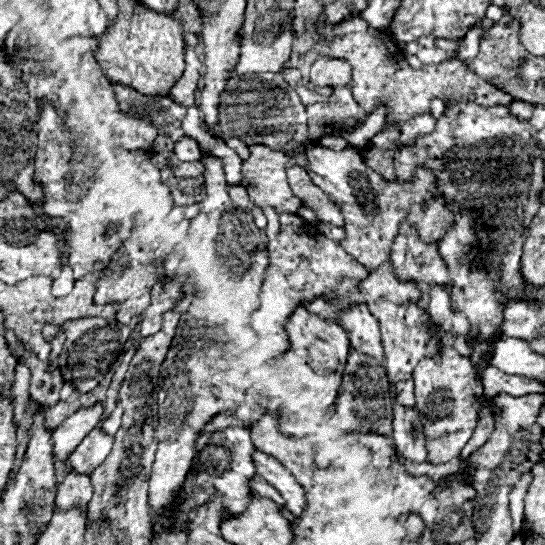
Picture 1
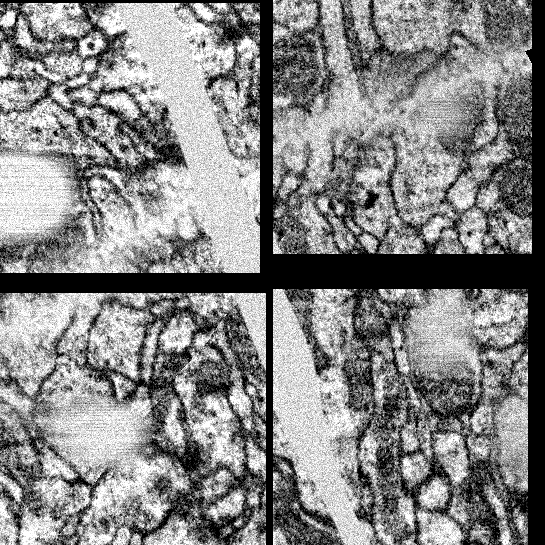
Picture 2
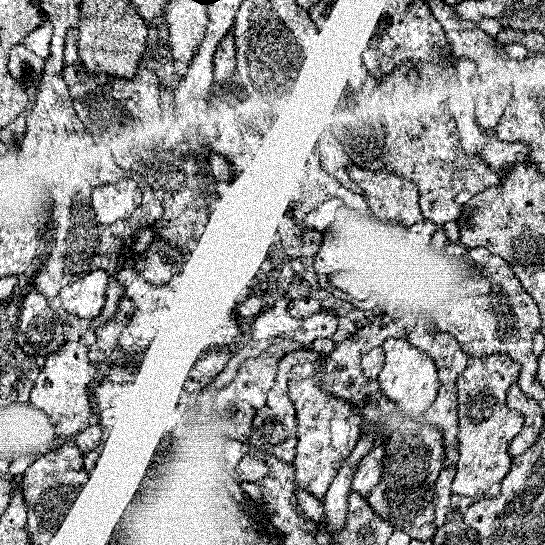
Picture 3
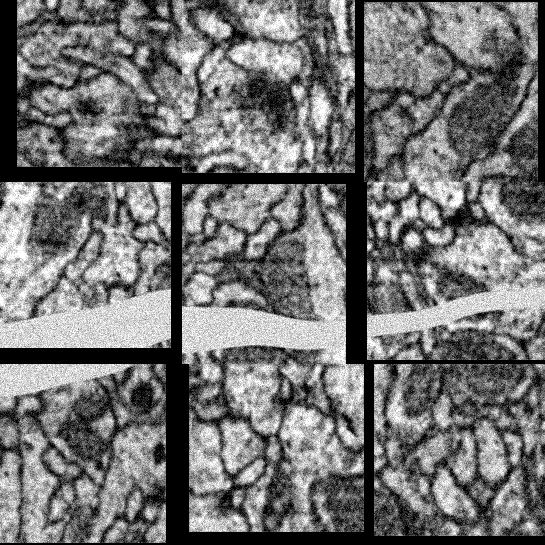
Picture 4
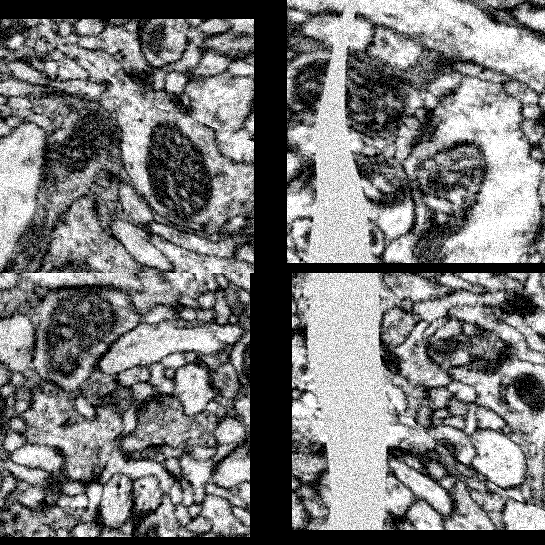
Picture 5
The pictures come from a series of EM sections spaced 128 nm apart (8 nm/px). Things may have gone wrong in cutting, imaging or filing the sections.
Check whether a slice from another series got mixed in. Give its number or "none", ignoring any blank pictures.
5

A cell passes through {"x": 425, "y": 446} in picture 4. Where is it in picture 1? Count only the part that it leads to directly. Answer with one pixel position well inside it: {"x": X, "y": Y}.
{"x": 93, "y": 451}

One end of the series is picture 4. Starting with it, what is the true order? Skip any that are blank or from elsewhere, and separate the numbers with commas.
4, 2, 1, 3

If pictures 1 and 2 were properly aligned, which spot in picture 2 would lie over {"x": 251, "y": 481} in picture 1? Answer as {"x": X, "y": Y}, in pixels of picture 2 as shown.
{"x": 259, "y": 520}

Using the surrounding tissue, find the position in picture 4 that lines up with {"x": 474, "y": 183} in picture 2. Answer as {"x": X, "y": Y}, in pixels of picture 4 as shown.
{"x": 480, "y": 197}

